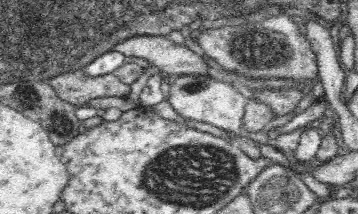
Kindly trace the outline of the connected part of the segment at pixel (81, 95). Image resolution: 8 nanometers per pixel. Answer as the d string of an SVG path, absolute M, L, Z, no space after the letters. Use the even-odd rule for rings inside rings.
M83 69L58 74L56 78L43 80L50 84L56 95L75 107L87 105L92 99L104 96L125 96L130 94L130 85L124 84L118 77L110 73L104 77L86 76Z

